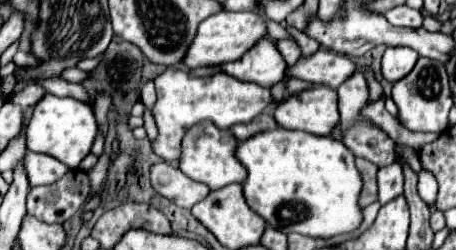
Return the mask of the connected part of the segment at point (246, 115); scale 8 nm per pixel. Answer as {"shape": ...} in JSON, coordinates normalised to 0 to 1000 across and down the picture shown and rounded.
{"shape":[[[366,276],[340,308],[344,404],[336,420],[336,476],[344,500],[344,556],[331,572],[336,604],[362,644],[393,636],[393,572],[401,524],[436,484],[463,476],[480,516],[502,516],[515,492],[559,476],[586,420],[594,420],[594,364],[564,332],[533,332],[489,284],[463,308],[428,308],[401,276]]]}

